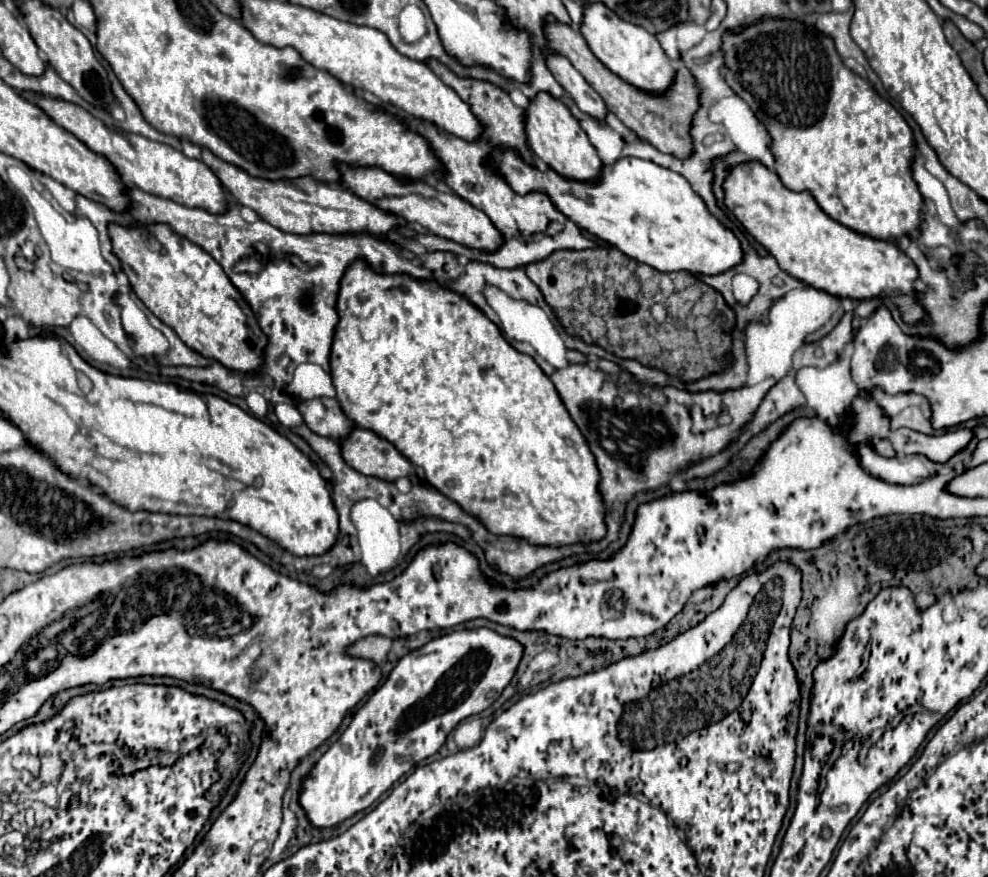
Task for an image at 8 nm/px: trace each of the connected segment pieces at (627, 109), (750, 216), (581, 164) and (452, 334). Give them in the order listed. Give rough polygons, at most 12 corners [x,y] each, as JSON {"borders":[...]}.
{"borders":[[[571,25],[545,39],[639,139],[691,155],[699,91],[677,65],[661,95],[609,73]],[[759,161],[731,167],[725,207],[801,283],[895,291],[925,317],[895,243],[831,219]],[[549,93],[525,109],[531,151],[559,175],[595,181],[603,163]],[[347,267],[357,427],[495,535],[599,541],[557,389],[467,297]]]}

